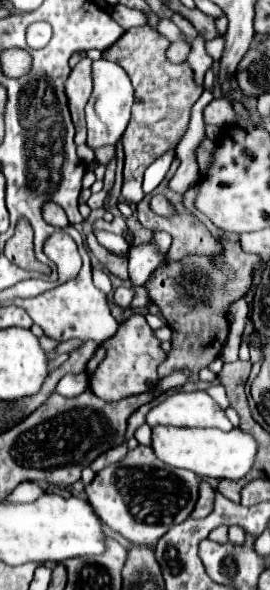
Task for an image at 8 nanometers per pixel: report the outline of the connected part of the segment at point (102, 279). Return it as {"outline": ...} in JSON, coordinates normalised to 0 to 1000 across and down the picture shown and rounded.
{"outline":[[[374,453],[344,454],[341,458],[348,483],[389,498],[404,498],[415,493],[415,480],[404,466],[381,461]]]}

